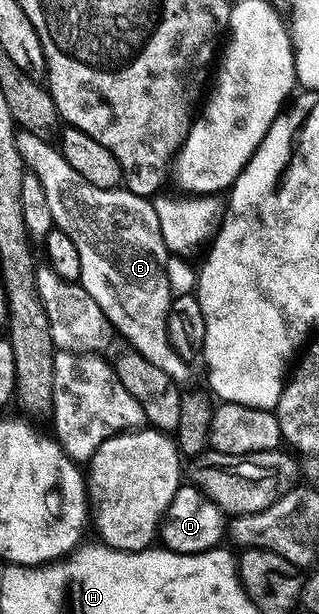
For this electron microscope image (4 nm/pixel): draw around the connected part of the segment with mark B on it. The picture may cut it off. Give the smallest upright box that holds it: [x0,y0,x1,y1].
[17,133,190,385]

